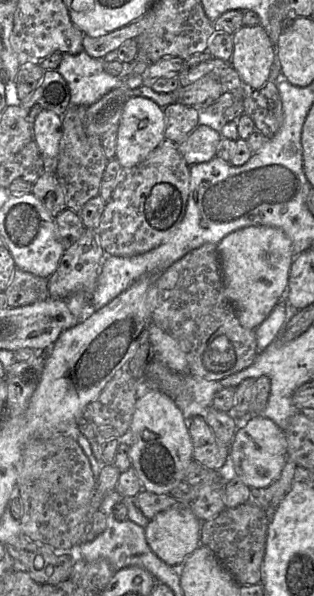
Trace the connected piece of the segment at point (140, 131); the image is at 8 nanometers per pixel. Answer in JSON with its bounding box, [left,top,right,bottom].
[115,96,165,169]

